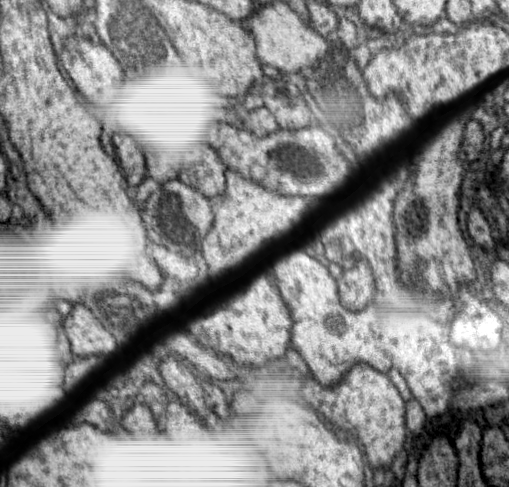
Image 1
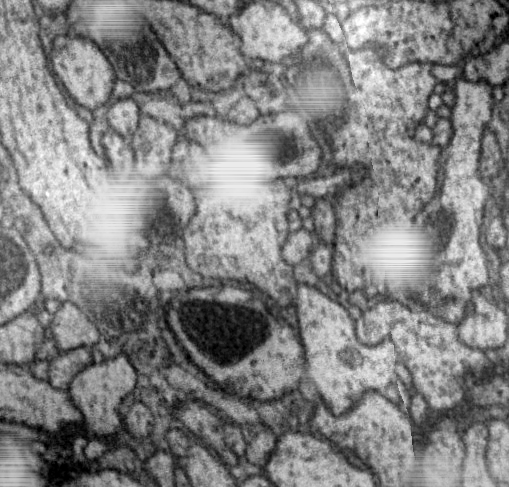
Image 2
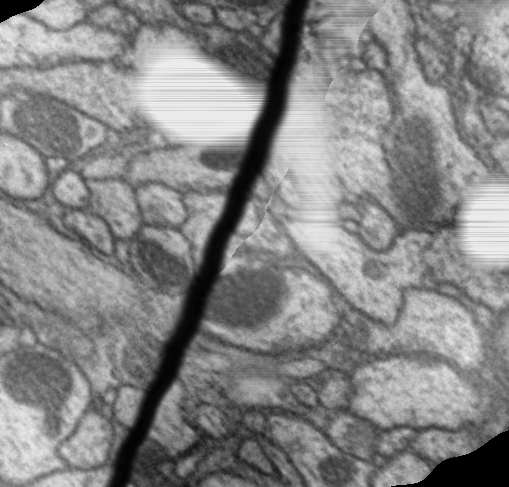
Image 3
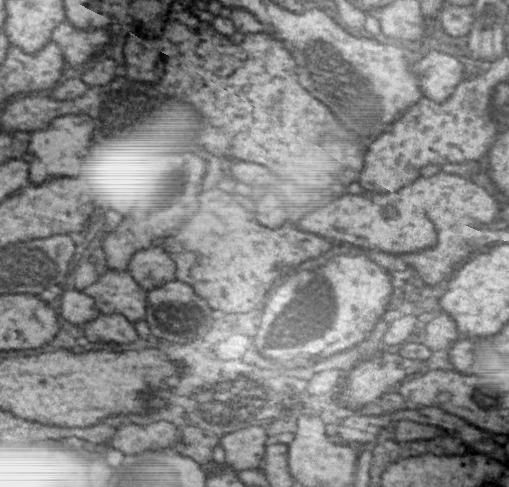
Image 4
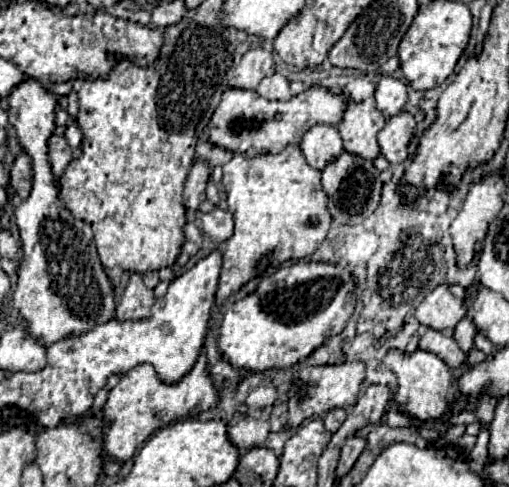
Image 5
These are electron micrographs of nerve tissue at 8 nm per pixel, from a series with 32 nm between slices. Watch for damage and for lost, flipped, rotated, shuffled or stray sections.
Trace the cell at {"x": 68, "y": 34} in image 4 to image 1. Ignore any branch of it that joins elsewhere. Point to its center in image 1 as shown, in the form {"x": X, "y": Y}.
{"x": 375, "y": 7}

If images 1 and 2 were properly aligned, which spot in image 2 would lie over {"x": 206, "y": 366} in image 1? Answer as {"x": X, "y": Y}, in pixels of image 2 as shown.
{"x": 229, "y": 411}

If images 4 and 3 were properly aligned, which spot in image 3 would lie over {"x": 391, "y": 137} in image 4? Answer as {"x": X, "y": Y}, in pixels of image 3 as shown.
{"x": 430, "y": 238}

